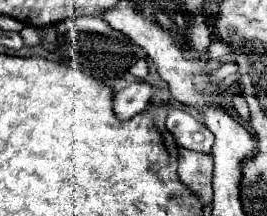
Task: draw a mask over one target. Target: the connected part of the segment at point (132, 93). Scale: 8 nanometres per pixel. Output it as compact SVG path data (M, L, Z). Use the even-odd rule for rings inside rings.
M134 82L114 94L114 112L120 120L128 120L142 112L150 102L152 86L146 82Z

